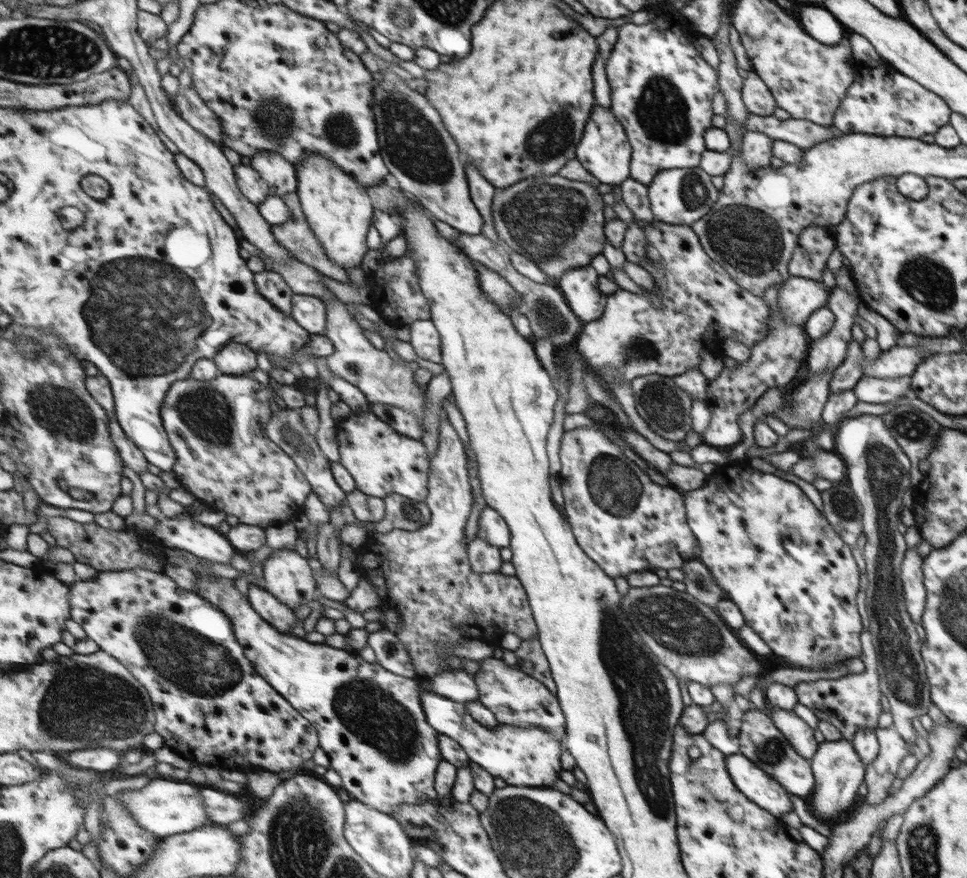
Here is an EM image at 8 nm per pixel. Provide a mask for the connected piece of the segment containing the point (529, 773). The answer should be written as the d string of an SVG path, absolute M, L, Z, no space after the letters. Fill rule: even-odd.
M431 691L422 692L422 704L425 705L426 716L429 716L430 724L437 731L446 736L453 738L466 751L469 760L478 764L489 772L492 776L502 778L508 785L526 786L526 787L550 787L553 786L560 778L562 762L560 754L564 752L565 745L561 743L553 734L540 727L522 728L516 725L507 725L498 723L495 727L486 728L479 721L475 721L469 712L468 706L464 703L449 700L448 697Z

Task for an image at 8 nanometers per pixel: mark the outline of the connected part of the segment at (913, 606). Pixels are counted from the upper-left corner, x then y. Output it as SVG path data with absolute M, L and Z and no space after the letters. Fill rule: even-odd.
M916 546L906 552L902 564L902 585L905 592L905 605L916 624L924 619L925 605L928 603L928 590L924 582L924 558L920 557Z

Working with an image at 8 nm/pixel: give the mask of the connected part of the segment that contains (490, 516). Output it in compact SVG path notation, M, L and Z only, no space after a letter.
M482 509L477 536L496 548L506 548L512 542L512 532L504 517L497 509Z

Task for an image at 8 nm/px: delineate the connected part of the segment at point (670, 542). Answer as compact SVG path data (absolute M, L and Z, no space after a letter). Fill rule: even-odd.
M594 426L564 432L559 457L561 469L558 479L563 492L563 506L577 535L577 543L606 574L614 579L627 578L628 574L640 570L681 569L689 561L695 560L697 554L692 552L694 534L689 522L686 522L684 496L672 486L654 484L644 470L640 470L631 459L628 460L604 432Z

